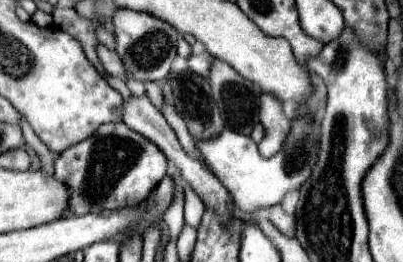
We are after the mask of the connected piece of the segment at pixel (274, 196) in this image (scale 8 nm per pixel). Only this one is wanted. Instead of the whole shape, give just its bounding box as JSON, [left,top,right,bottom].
[197,115,319,213]

